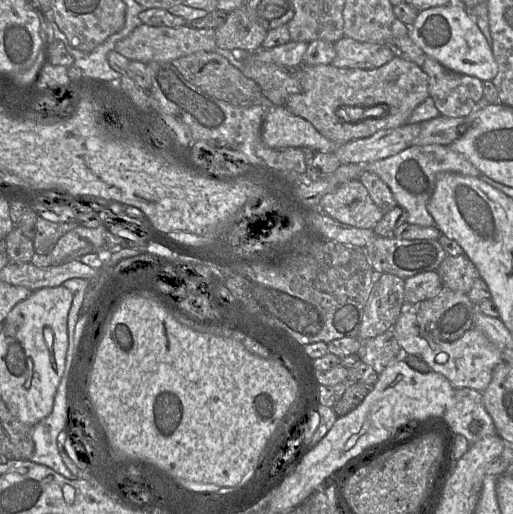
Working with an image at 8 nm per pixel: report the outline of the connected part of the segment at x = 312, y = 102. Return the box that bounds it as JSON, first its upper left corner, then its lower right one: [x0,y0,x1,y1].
[285,56,429,145]

